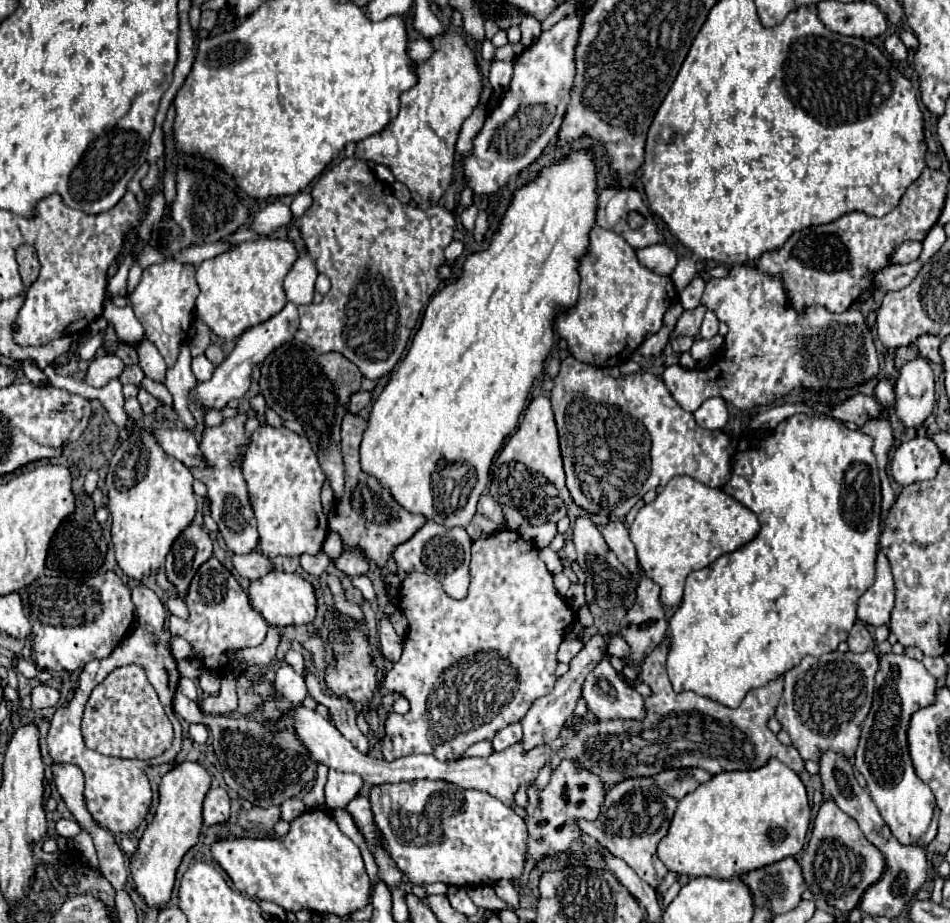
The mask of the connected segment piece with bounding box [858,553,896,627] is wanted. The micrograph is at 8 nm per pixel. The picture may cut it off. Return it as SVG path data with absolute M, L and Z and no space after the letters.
M878 553L876 579L874 579L874 585L860 597L858 619L874 627L888 625L894 609L894 601L896 597L894 597L894 581L890 575L890 565L884 553Z

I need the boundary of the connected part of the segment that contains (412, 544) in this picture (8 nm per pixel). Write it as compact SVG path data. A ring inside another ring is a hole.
M426 521L426 525L422 529L418 529L412 539L408 539L406 543L398 545L398 549L394 549L392 557L398 563L400 571L426 573L426 575L438 579L442 583L444 591L452 599L464 599L468 595L468 587L470 587L470 545L472 545L472 539L468 537L468 533L462 527L448 529L434 521Z

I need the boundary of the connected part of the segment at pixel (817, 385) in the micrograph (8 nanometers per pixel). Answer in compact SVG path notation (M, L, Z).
M734 265L728 277L710 279L702 295L702 305L712 311L718 321L724 321L728 325L728 335L724 337L722 351L716 355L714 363L700 371L686 371L680 369L680 365L670 365L662 375L672 397L682 409L690 413L694 413L710 397L720 397L726 403L734 405L738 411L746 411L754 409L756 405L768 405L774 399L786 397L800 387L812 393L840 391L852 389L878 377L880 363L874 347L874 337L862 311L850 311L850 317L844 317L828 311L822 305L812 305L798 313L790 303L784 281L778 275L762 273L756 265Z

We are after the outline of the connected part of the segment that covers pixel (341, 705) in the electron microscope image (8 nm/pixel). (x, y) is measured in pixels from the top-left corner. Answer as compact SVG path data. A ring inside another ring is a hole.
M320 685L318 691L322 691L324 697L316 695L316 701L320 701L322 705L328 707L330 715L332 715L332 723L336 725L336 729L352 741L354 747L358 747L360 753L368 753L368 739L358 731L356 727L356 711L352 707L350 701L346 701L344 697L334 697L334 695L326 695L324 687Z

